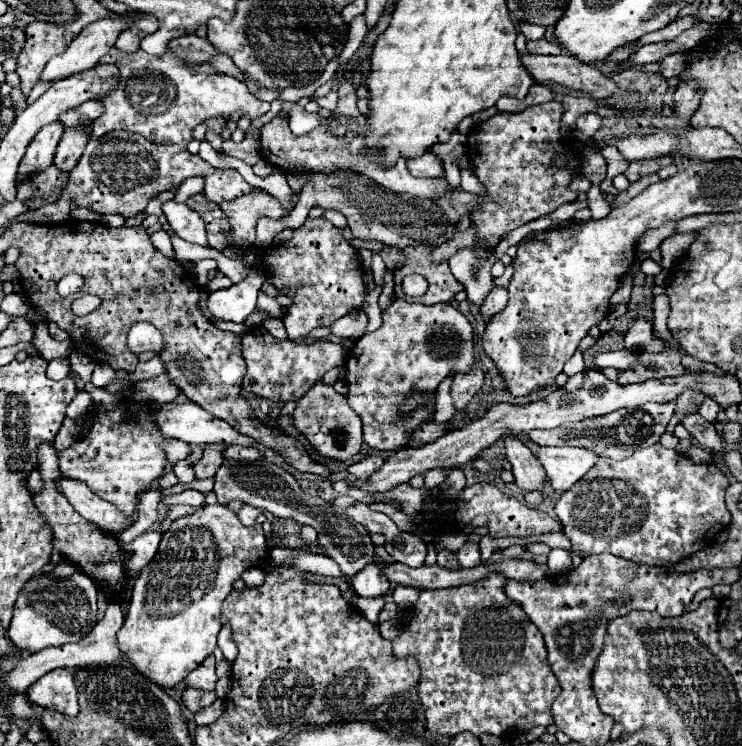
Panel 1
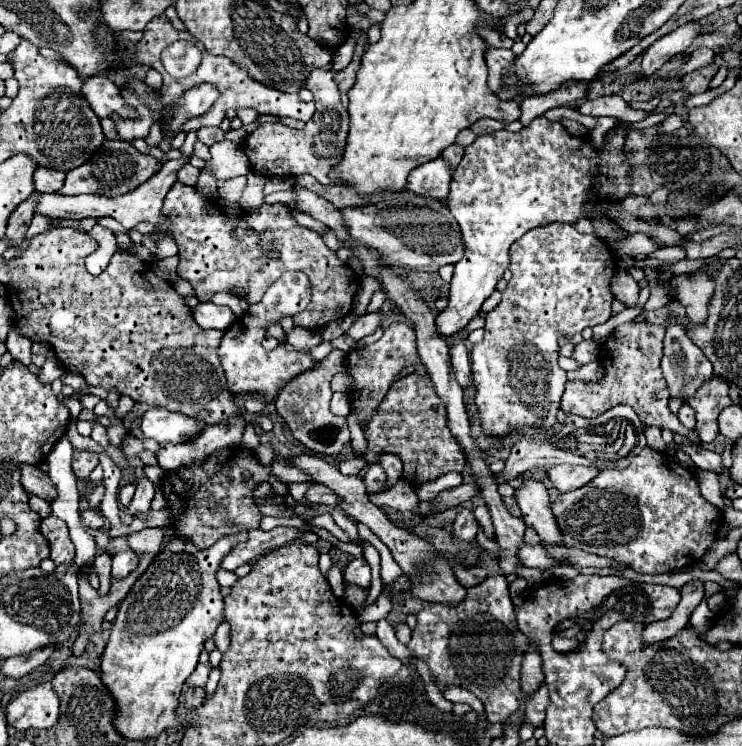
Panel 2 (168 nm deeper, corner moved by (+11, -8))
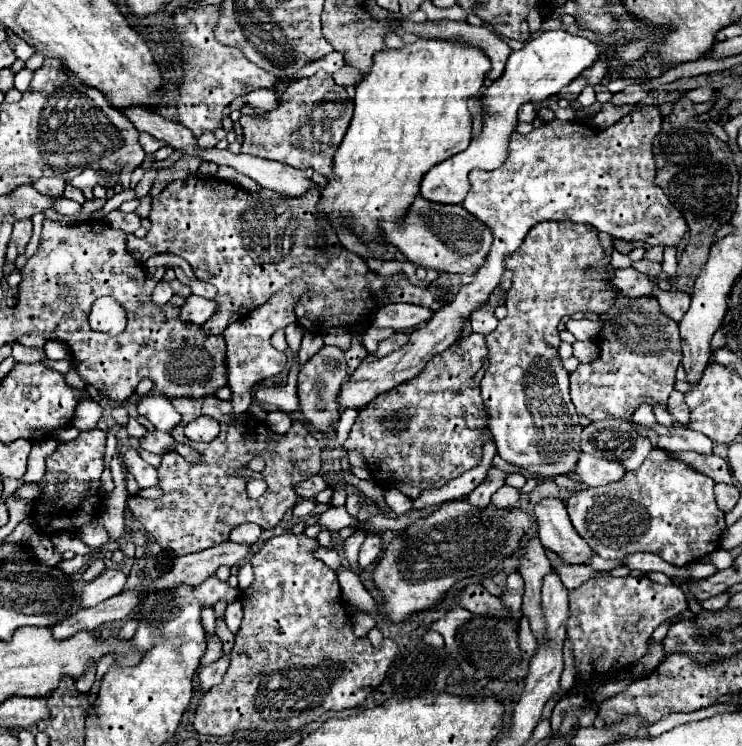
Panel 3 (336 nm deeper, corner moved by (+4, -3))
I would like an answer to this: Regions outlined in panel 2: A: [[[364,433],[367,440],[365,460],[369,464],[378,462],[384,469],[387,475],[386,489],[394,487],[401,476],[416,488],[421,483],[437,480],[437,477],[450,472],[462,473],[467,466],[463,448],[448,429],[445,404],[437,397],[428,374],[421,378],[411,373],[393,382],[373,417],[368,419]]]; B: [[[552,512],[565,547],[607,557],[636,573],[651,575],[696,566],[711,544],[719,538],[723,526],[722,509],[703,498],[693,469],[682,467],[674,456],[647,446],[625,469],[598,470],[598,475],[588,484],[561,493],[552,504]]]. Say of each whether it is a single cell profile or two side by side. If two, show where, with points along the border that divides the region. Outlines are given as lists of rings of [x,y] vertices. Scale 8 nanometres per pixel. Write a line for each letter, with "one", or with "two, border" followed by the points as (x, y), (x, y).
A: two, border (378, 461), (377, 459), (383, 453), (394, 453), (400, 459), (402, 475)
B: one

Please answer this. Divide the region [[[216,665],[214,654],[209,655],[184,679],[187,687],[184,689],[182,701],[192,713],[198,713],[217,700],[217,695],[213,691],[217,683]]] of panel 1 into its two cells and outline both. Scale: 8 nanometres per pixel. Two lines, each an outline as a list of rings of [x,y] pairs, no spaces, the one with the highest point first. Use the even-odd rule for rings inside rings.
[[[209,655],[194,671],[191,671],[184,679],[187,687],[197,687],[203,691],[212,691],[217,683],[217,661],[213,655]]]
[[[186,687],[182,695],[183,704],[192,713],[198,713],[198,711],[212,705],[216,700],[217,695],[213,690],[203,691],[197,687]]]

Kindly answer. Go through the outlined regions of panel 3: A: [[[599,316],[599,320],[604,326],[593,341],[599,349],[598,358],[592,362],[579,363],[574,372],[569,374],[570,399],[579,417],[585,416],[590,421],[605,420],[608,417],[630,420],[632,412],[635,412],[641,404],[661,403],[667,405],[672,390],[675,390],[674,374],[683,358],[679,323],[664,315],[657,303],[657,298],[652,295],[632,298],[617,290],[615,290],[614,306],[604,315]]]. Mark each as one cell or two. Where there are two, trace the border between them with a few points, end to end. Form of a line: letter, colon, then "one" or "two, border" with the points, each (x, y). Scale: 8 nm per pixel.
A: one

